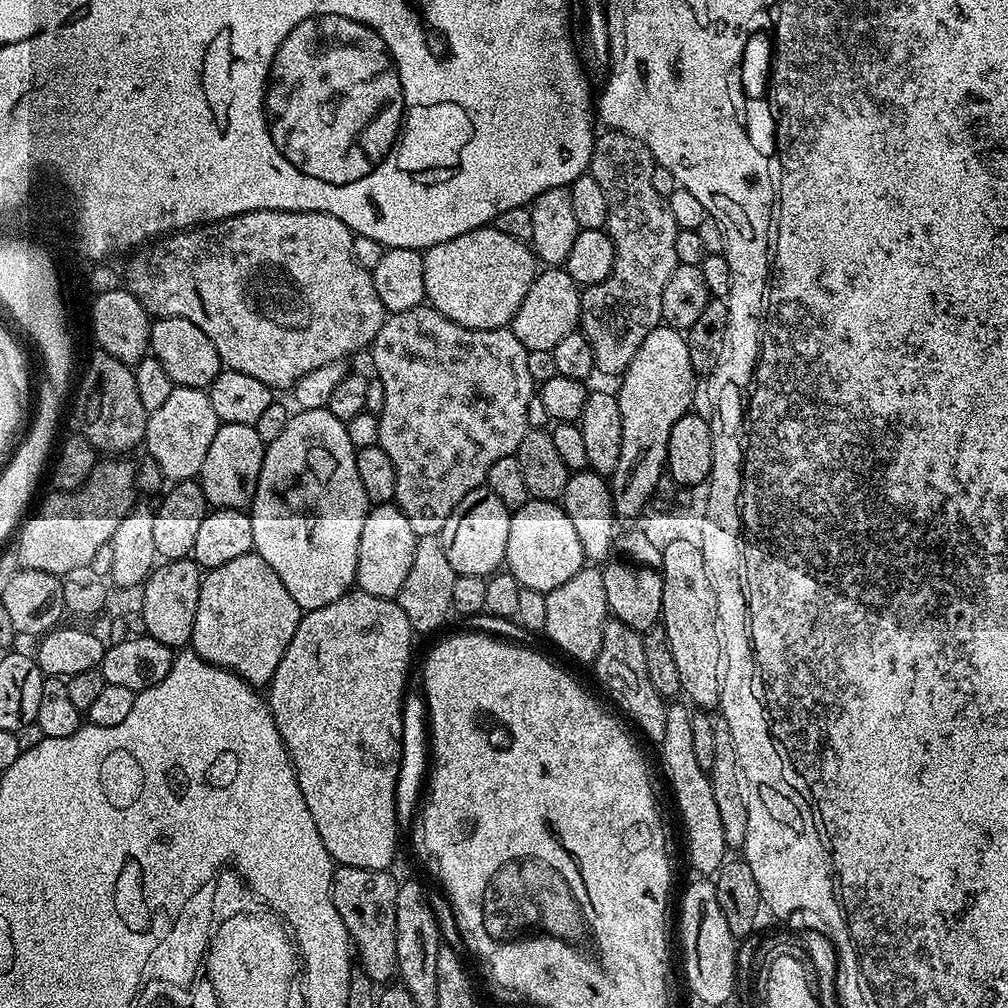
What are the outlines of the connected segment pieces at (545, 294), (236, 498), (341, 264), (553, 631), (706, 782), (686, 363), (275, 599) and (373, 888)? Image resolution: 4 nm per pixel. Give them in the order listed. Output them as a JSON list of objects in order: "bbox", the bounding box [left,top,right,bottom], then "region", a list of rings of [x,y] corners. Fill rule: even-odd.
[{"bbox":[510,266,581,353],"region":[[[548,266],[537,271],[522,306],[514,314],[510,325],[514,338],[522,342],[528,353],[534,350],[552,352],[566,334],[577,331],[580,327],[580,294],[581,289],[572,280],[564,266]]]},{"bbox":[198,424,265,510],"region":[[[221,424],[214,434],[214,442],[210,442],[210,450],[206,450],[206,462],[202,462],[202,470],[198,477],[198,483],[213,509],[244,510],[251,505],[258,490],[258,478],[262,474],[265,447],[253,425]]]},{"bbox":[126,210,386,390],"region":[[[258,210],[243,212],[240,216],[231,216],[225,220],[214,220],[210,224],[201,224],[187,230],[165,234],[155,242],[141,247],[136,257],[128,264],[128,281],[126,287],[142,302],[142,306],[153,317],[173,316],[186,318],[214,342],[214,350],[218,350],[221,365],[227,371],[238,374],[250,374],[250,378],[258,378],[267,388],[291,390],[295,388],[298,378],[310,374],[310,370],[318,370],[318,366],[326,366],[326,362],[344,360],[355,352],[367,349],[382,330],[386,313],[382,306],[382,298],[378,298],[378,290],[374,290],[372,273],[369,269],[358,266],[352,253],[352,237],[354,233],[341,220],[325,212],[283,212],[282,210]]]},{"bbox":[543,566,610,665],"region":[[[596,566],[582,567],[578,574],[574,574],[574,578],[562,582],[562,586],[554,586],[554,590],[545,592],[544,597],[546,626],[543,635],[549,636],[566,655],[591,665],[600,653],[604,641],[604,626],[610,619],[603,571]]]},{"bbox":[658,702,726,874],"region":[[[678,702],[669,703],[666,707],[665,736],[658,744],[660,764],[664,767],[664,776],[672,787],[672,796],[676,799],[680,820],[684,823],[684,836],[688,839],[688,860],[696,874],[715,874],[726,860],[722,814],[718,814],[718,805],[714,803],[714,790],[709,773],[702,766],[698,766],[698,758],[694,755],[693,713],[687,712],[682,705],[676,703]]]},{"bbox":[610,326,698,518],"region":[[[667,326],[650,330],[620,382],[616,401],[622,414],[622,454],[618,454],[618,466],[610,483],[616,515],[624,518],[649,507],[654,486],[658,486],[658,478],[666,472],[670,430],[693,407],[692,391],[698,377],[690,366],[687,335]]]},{"bbox":[190,551,301,686],"region":[[[250,551],[226,562],[226,566],[203,573],[190,648],[206,662],[235,672],[250,685],[267,686],[278,670],[278,662],[282,662],[282,654],[286,654],[286,646],[290,646],[290,638],[294,638],[294,630],[298,630],[301,615],[298,602],[282,586],[282,578]]]},{"bbox":[332,867,398,982],"region":[[[337,867],[332,874],[332,897],[334,910],[348,931],[349,941],[354,945],[358,966],[374,982],[388,980],[397,975],[396,959],[398,942],[394,926],[394,898],[398,880],[391,871],[362,870],[361,868]]]}]

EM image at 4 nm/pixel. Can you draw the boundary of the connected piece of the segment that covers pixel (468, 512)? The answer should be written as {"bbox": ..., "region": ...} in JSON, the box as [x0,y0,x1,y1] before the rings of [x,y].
{"bbox":[439,486,510,578],"region":[[[487,486],[470,490],[454,514],[446,518],[446,526],[440,531],[439,538],[446,550],[450,566],[454,566],[457,576],[474,574],[485,578],[493,575],[504,564],[506,538],[510,534],[510,509]]]}

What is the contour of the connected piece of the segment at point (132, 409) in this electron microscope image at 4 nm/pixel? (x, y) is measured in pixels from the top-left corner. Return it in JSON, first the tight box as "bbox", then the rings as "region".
{"bbox":[79,351,150,454],"region":[[[93,351],[84,368],[84,381],[80,384],[79,435],[90,442],[97,453],[128,454],[131,448],[144,444],[144,435],[150,413],[138,399],[138,382],[129,365],[110,358],[110,354]]]}

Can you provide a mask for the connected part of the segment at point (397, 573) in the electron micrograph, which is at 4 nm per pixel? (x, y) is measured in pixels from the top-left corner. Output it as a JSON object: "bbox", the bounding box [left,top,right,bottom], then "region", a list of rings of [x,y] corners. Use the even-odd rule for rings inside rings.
{"bbox":[356,503,417,600],"region":[[[395,503],[378,504],[369,511],[366,522],[362,522],[362,538],[358,542],[358,566],[356,584],[359,591],[391,600],[402,590],[406,574],[414,563],[417,536],[410,530],[410,522]]]}

